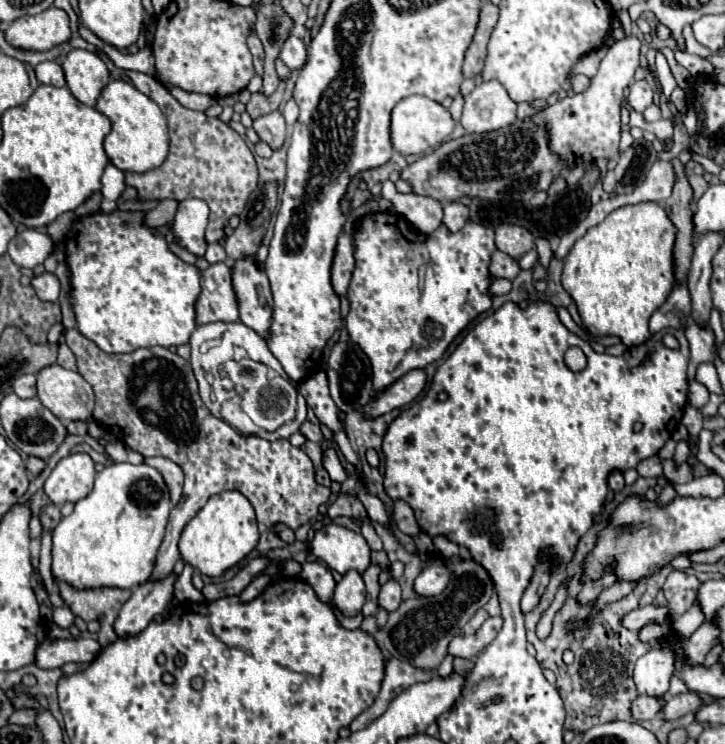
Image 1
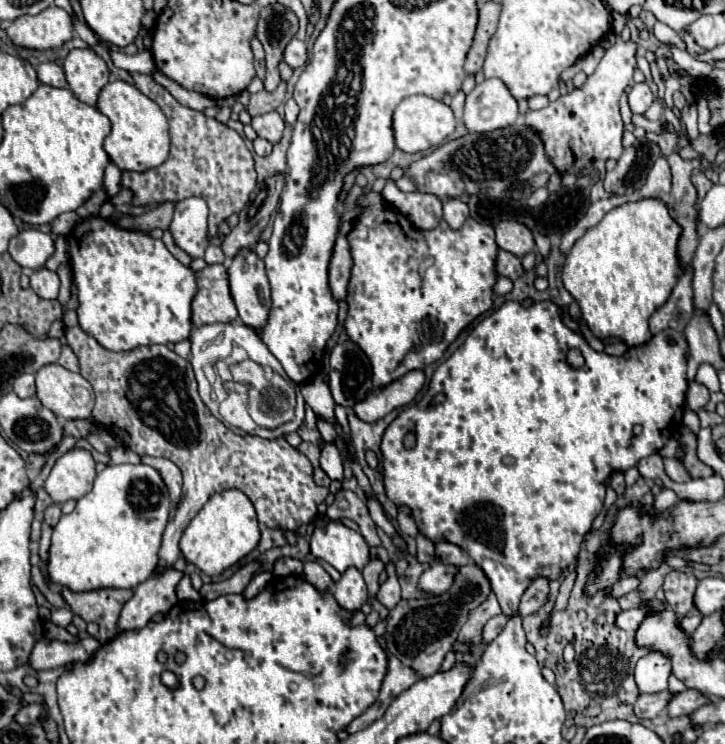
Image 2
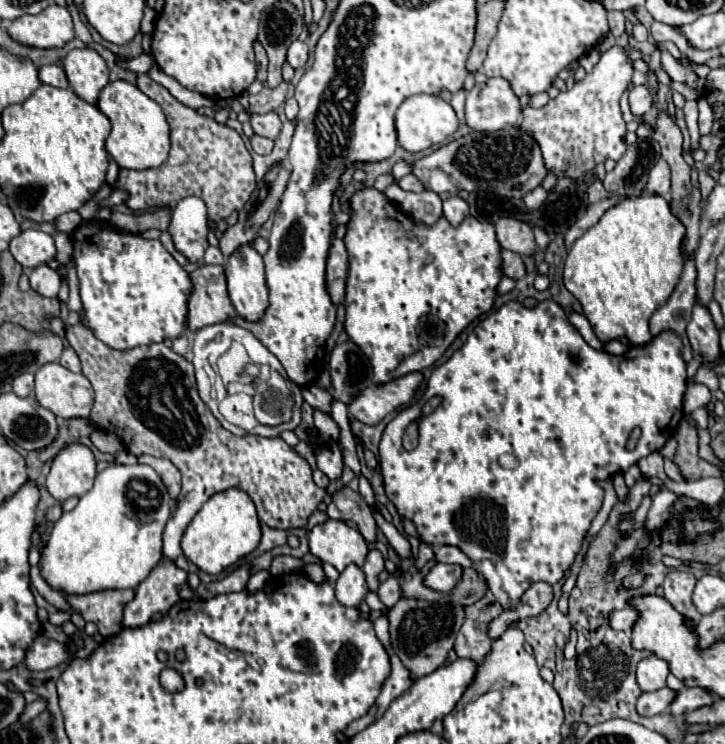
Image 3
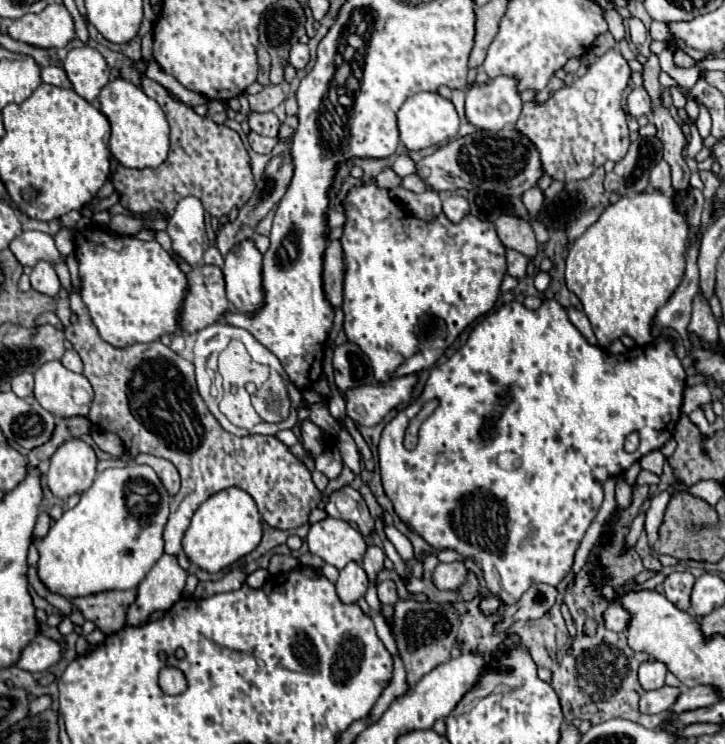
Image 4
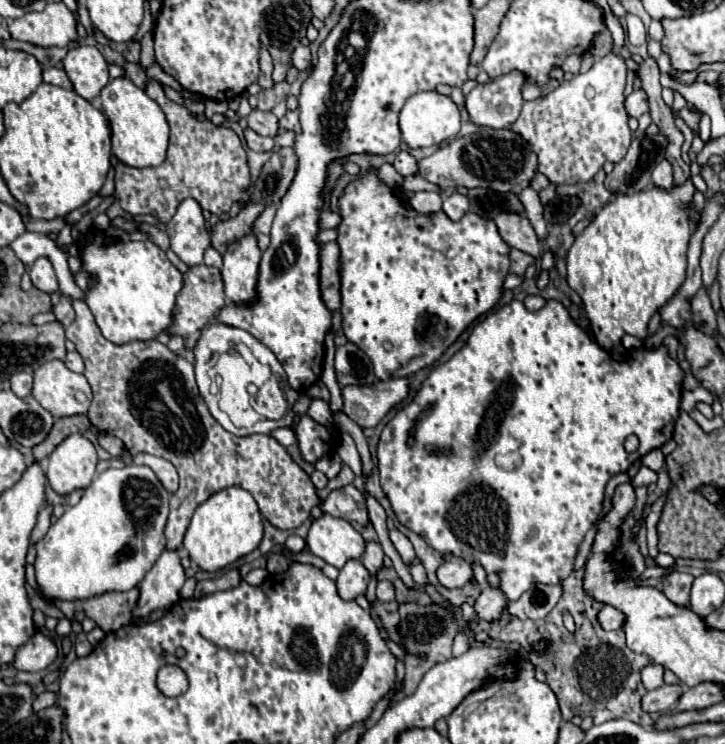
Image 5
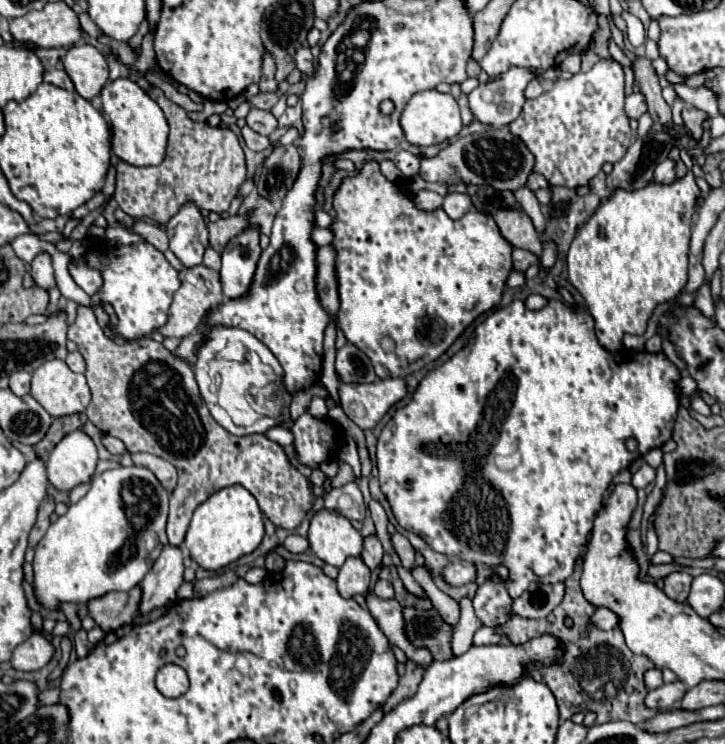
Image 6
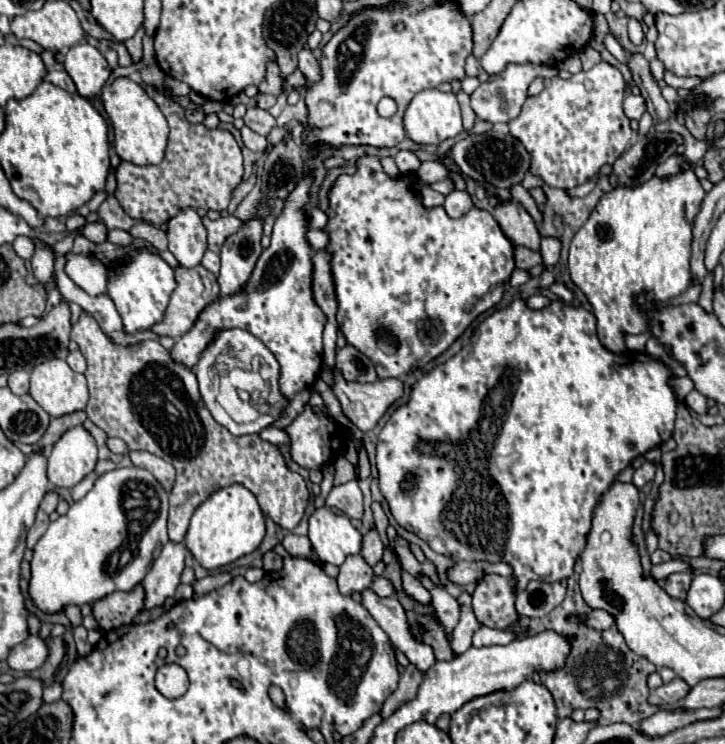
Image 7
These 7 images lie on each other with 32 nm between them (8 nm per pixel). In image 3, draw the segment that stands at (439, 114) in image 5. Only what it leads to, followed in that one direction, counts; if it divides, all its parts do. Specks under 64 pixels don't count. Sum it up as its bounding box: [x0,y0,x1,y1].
[396,94,458,152]

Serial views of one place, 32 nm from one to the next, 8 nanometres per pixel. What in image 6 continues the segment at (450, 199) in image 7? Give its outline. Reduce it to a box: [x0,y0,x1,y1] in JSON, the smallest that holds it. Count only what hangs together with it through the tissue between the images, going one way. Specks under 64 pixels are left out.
[444,192,472,218]

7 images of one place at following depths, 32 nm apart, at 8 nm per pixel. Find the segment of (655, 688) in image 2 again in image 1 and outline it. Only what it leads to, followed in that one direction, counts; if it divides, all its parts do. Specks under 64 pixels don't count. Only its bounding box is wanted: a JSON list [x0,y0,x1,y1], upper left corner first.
[634,648,674,696]

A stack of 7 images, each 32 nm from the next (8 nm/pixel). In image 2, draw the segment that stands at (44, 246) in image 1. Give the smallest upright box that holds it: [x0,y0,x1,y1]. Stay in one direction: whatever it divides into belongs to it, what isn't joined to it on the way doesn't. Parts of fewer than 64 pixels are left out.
[8,228,54,270]

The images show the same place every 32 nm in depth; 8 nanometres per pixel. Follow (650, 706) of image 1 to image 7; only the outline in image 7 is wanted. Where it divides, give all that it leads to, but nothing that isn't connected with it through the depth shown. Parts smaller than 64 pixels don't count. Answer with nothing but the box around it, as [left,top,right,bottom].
[650,678,690,706]

